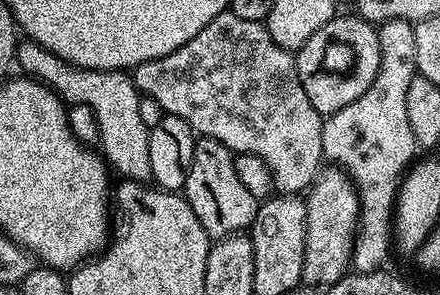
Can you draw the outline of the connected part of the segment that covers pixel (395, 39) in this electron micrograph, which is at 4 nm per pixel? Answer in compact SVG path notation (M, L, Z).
M388 20L376 28L380 61L378 74L374 74L370 90L366 90L362 98L354 98L350 106L342 106L342 110L327 117L322 130L325 161L351 178L360 199L360 222L356 229L356 243L352 245L351 263L351 267L358 272L375 272L385 267L384 259L388 256L388 247L391 249L394 244L393 213L396 210L396 196L399 194L401 180L413 163L415 152L418 152L414 130L410 130L410 118L406 118L406 93L410 91L410 82L418 74L415 29L415 23L410 20Z

